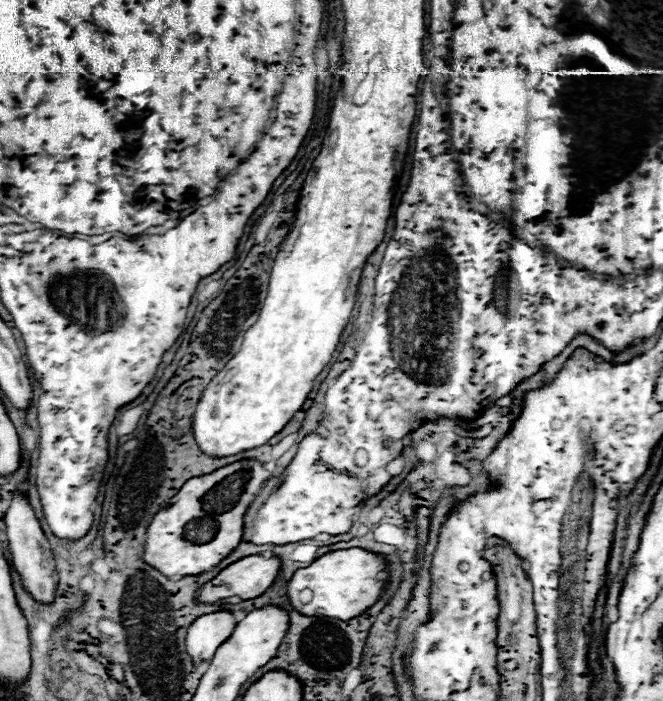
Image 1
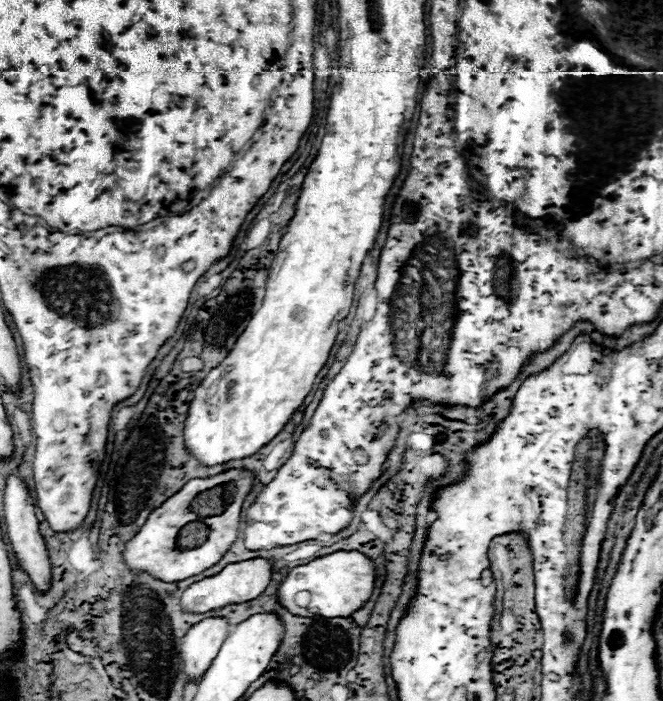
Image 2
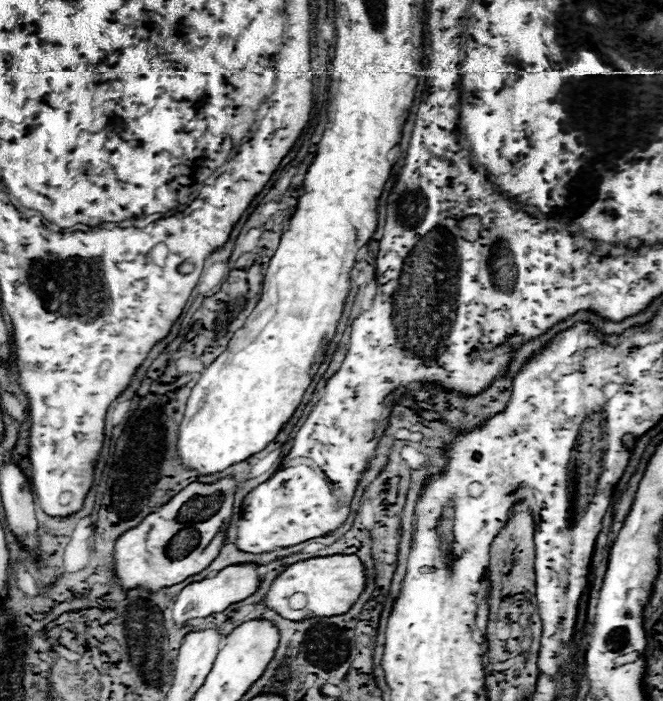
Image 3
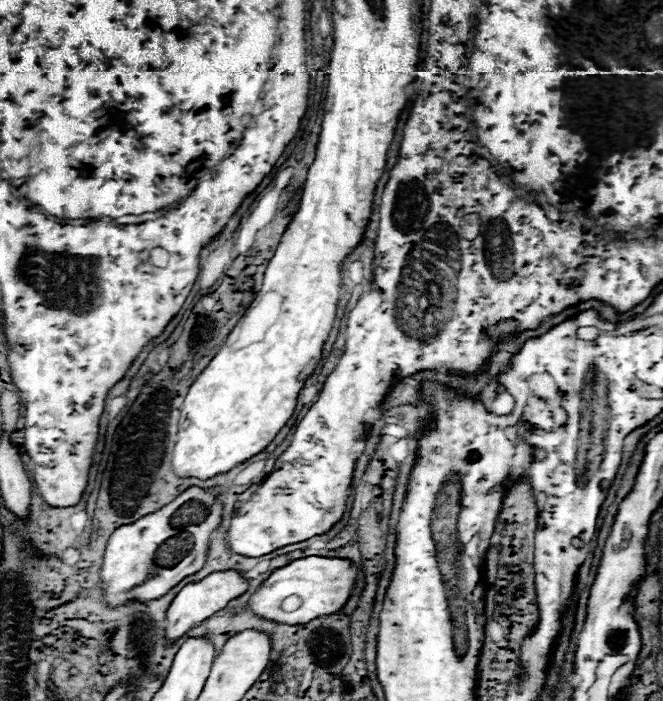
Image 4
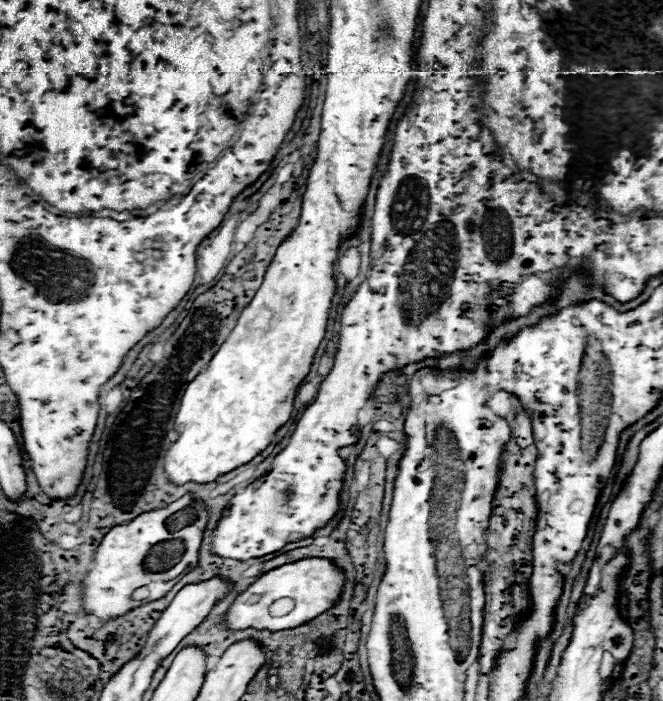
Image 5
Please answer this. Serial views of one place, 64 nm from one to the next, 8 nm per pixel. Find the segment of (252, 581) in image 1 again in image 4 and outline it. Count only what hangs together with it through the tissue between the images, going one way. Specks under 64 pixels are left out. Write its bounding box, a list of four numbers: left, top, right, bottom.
[166,570,248,640]

